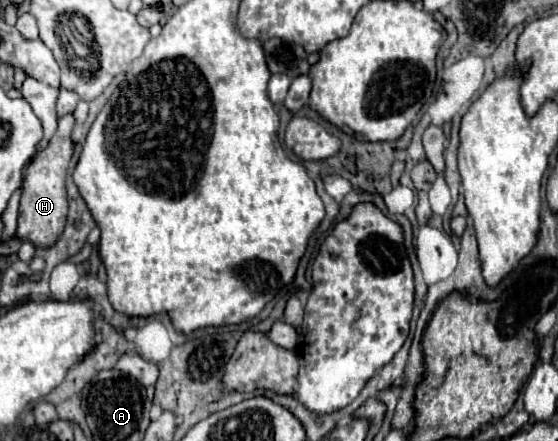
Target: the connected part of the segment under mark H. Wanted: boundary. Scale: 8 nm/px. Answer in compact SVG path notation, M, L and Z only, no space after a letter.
M71 113L59 117L57 131L51 137L49 145L35 155L35 159L31 161L31 165L23 175L23 193L21 193L19 219L17 219L19 239L27 239L41 247L51 247L51 243L55 243L55 239L59 239L59 235L63 233L65 219L67 219L65 173L73 155L73 139L71 139L73 125L75 125L75 117Z

